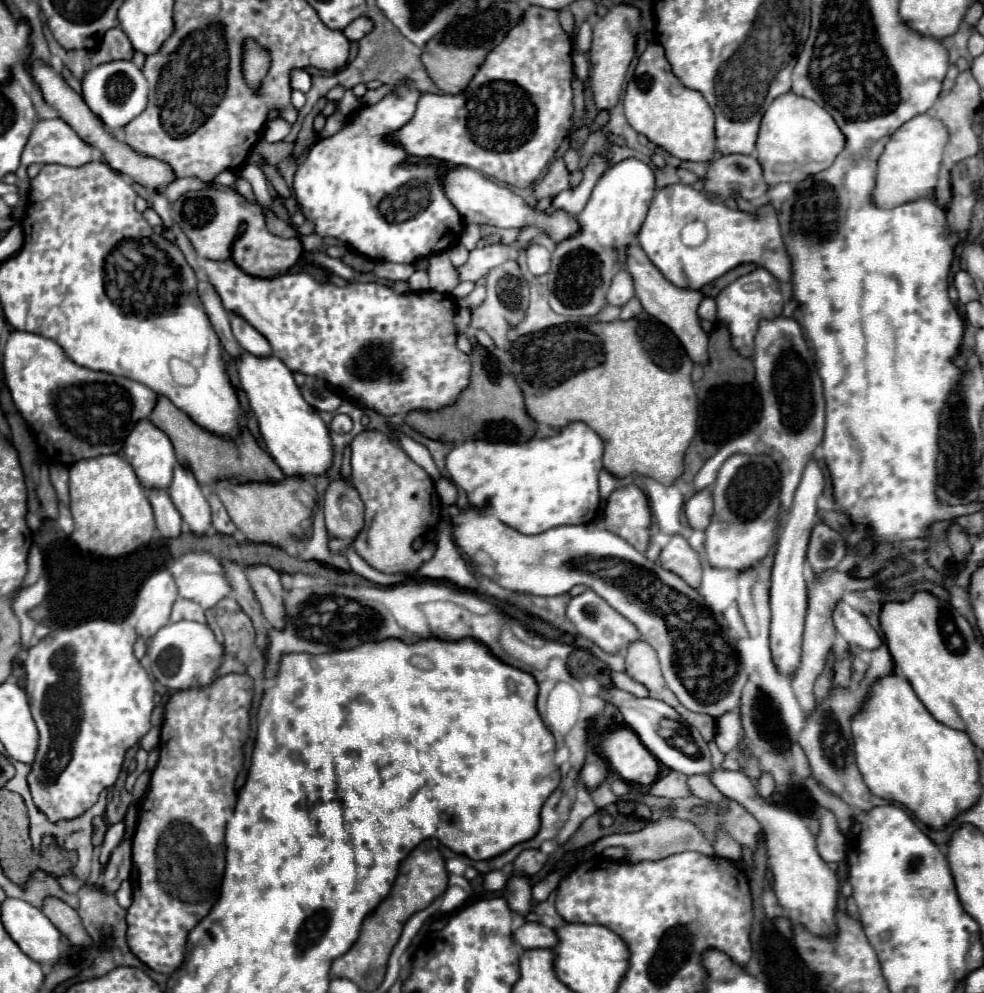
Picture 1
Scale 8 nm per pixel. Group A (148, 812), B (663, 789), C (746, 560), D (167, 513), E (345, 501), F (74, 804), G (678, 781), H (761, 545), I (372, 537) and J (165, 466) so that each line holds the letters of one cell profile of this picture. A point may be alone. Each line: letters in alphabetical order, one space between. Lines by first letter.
A
B G
C H
D
E
F
I
J

